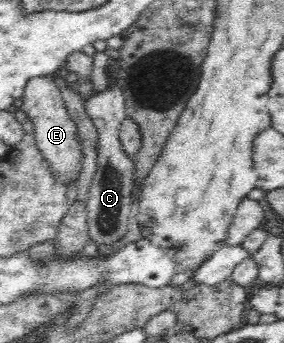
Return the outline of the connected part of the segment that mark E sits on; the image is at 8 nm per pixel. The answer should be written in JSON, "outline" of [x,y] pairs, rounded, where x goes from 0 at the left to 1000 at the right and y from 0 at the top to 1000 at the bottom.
{"outline":[[[183,222],[109,224],[88,248],[77,289],[74,318],[92,329],[95,341],[120,359],[120,397],[127,426],[137,431],[148,458],[155,458],[176,481],[176,496],[201,516],[208,534],[257,534],[292,481],[292,443],[285,423],[271,405],[271,364],[243,338],[208,254],[194,245]]]}

